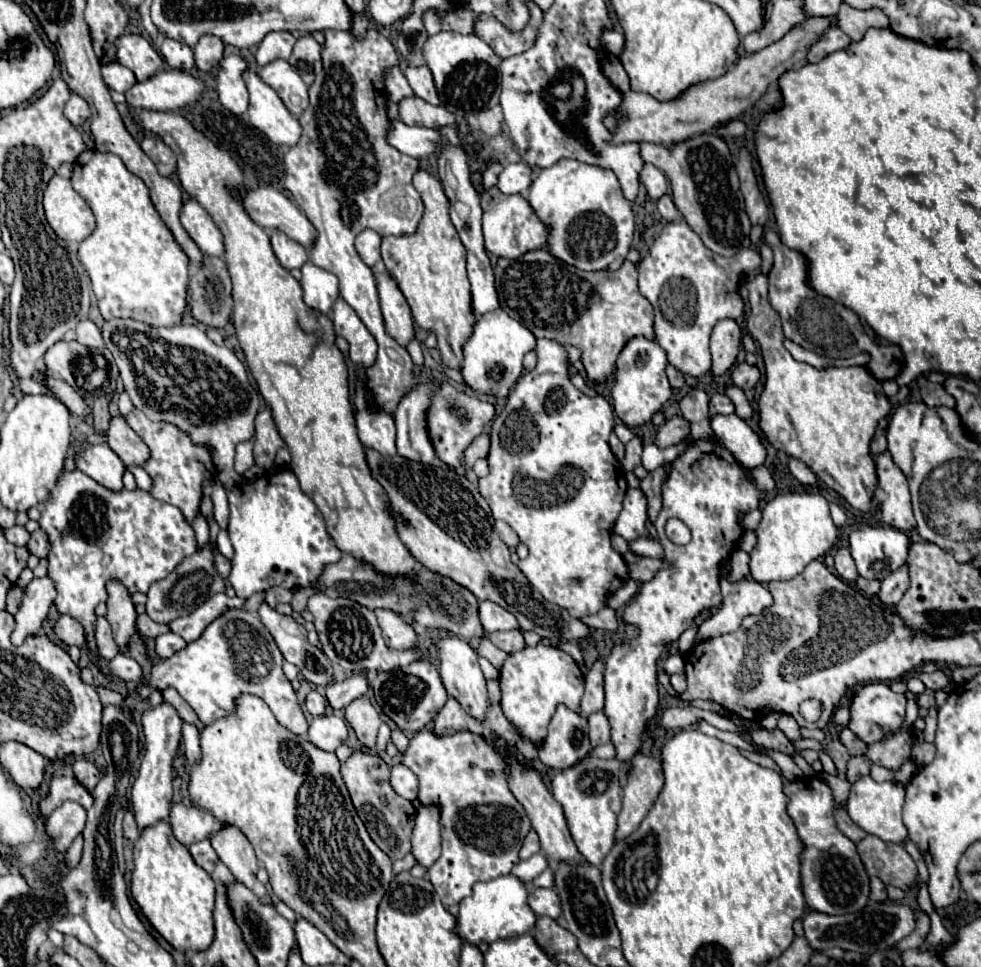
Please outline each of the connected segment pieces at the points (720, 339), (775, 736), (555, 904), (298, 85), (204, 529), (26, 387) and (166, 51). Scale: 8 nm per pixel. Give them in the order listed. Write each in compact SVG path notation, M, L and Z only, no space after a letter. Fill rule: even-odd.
M726 318L714 326L710 336L710 352L712 352L710 374L714 378L726 374L732 368L740 352L740 344L742 344L742 332L734 320Z
M778 728L776 730L756 730L756 732L752 732L752 740L762 752L778 750L778 752L788 754L790 758L796 754L792 748L792 742Z
M530 886L528 906L538 916L558 918L558 914L560 914L560 900L558 900L558 894L552 888L534 888L534 886Z
M274 60L260 70L260 78L276 90L294 118L308 108L308 86L286 60Z
M200 514L200 516L192 522L192 528L194 528L194 532L196 532L196 544L198 544L198 550L200 550L200 546L204 546L204 544L208 542L208 522L206 522L206 518Z
M32 378L20 380L20 390L22 390L24 394L50 394L46 386L42 386L40 382L36 382L36 380L32 380Z
M166 38L162 48L160 48L160 54L162 58L166 60L166 64L170 68L176 68L176 70L192 70L194 68L194 54L192 50L182 44L182 42L176 42L176 40L170 40Z

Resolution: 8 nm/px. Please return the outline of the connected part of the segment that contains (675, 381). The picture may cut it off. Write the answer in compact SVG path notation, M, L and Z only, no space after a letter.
M671 364L667 365L666 374L672 388L678 389L685 386L684 374L678 372Z

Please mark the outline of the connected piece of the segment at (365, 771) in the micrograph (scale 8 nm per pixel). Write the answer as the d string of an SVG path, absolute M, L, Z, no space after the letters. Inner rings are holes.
M360 750L360 752L352 754L342 764L344 784L350 792L354 808L356 808L360 820L364 822L370 838L392 860L398 860L398 858L404 858L410 852L410 836L412 836L412 824L414 824L416 810L412 808L412 804L408 800L400 798L392 790L392 786L388 782L388 776L390 776L390 766L376 752Z

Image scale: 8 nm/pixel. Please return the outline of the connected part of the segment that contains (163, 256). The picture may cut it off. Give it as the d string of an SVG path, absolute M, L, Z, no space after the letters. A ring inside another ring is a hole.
M84 150L74 162L72 174L74 190L88 202L96 216L96 230L80 244L78 258L86 266L92 290L98 298L98 308L104 320L132 318L150 326L174 326L180 322L186 310L186 286L188 286L188 256L180 250L168 226L156 212L146 184L132 174L124 162L114 154L102 154L98 150Z

